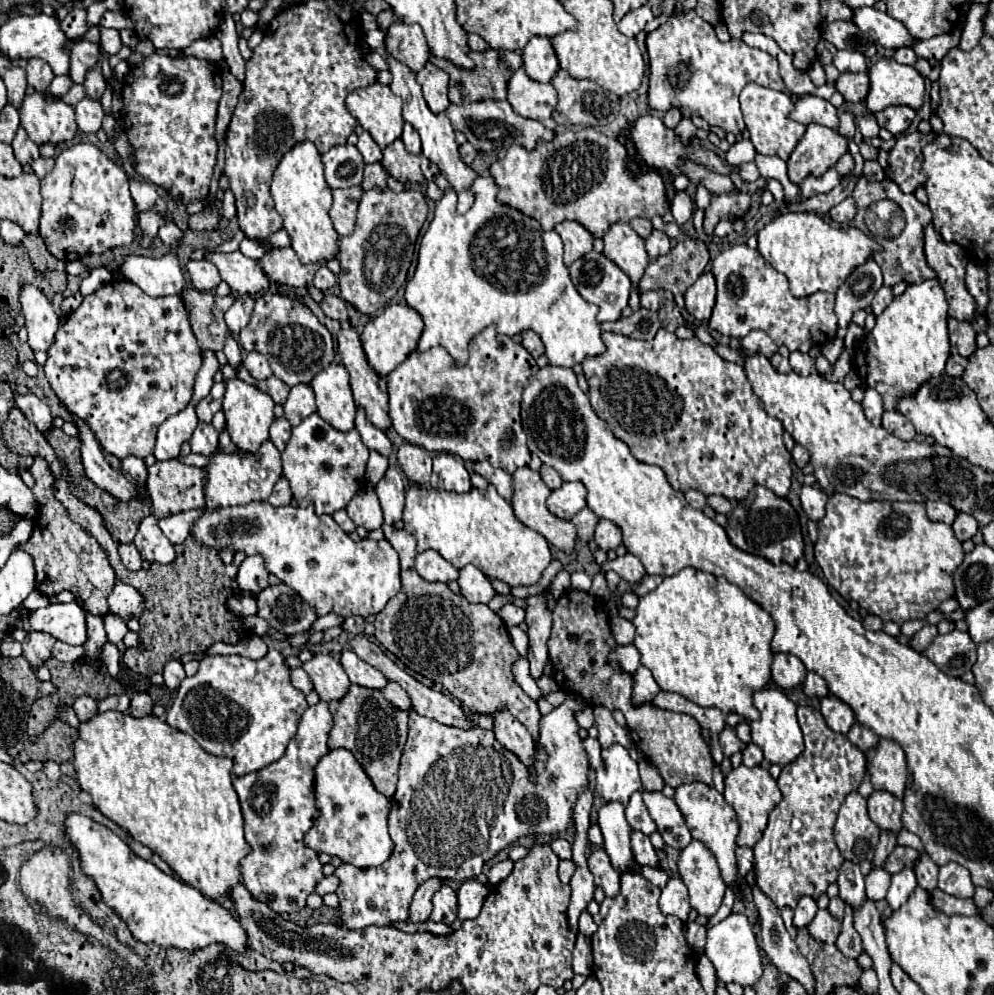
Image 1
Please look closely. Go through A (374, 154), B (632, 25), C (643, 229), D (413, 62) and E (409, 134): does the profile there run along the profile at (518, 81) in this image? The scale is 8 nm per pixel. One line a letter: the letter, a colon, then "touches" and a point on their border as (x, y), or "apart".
A: apart
B: apart
C: apart
D: apart
E: apart

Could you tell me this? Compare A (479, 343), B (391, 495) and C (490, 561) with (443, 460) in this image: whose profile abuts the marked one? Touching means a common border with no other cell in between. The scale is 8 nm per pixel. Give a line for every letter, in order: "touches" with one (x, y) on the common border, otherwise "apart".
A: touches (452, 454)
B: apart
C: touches (450, 490)

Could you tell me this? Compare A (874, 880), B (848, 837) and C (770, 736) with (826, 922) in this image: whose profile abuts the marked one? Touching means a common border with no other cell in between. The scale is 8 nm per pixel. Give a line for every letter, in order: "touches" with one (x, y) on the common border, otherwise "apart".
A: apart
B: apart
C: apart

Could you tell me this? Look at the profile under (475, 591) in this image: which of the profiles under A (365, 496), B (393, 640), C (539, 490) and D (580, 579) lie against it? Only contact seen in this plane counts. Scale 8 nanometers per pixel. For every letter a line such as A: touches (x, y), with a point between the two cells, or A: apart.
A: apart
B: touches (471, 602)
C: apart
D: apart

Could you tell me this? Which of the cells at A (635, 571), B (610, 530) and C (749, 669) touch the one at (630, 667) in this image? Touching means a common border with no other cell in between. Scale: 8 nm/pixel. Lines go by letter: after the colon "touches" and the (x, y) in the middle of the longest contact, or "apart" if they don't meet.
A: apart
B: apart
C: touches (638, 651)

